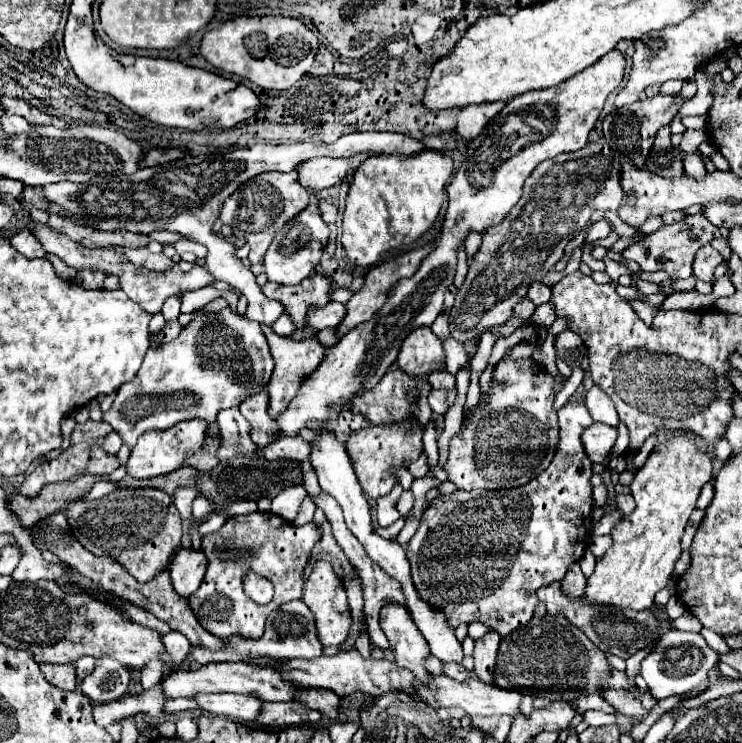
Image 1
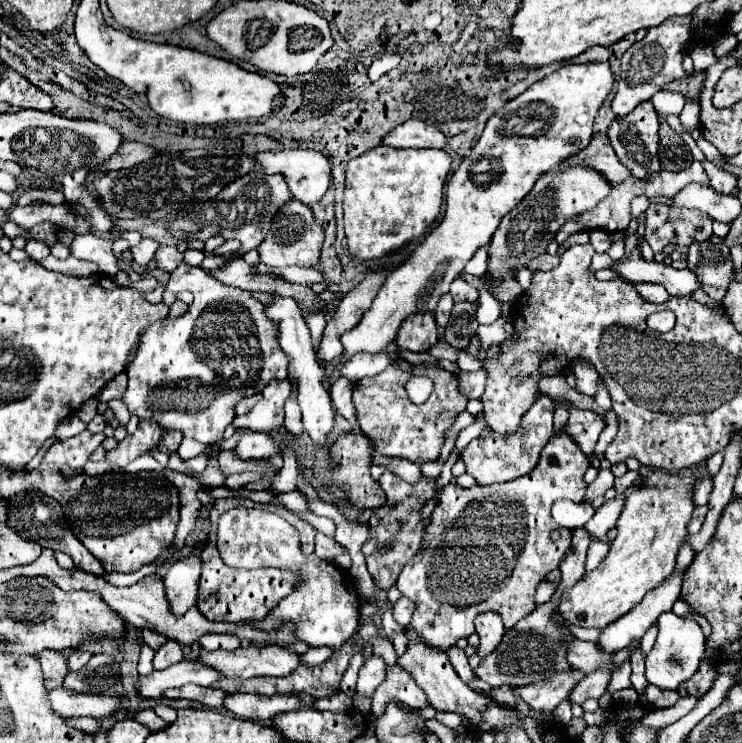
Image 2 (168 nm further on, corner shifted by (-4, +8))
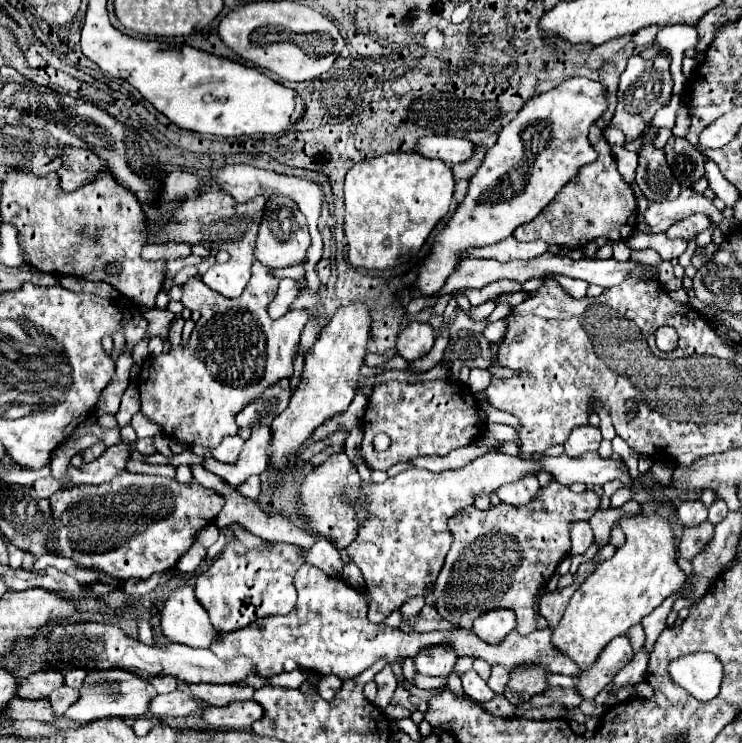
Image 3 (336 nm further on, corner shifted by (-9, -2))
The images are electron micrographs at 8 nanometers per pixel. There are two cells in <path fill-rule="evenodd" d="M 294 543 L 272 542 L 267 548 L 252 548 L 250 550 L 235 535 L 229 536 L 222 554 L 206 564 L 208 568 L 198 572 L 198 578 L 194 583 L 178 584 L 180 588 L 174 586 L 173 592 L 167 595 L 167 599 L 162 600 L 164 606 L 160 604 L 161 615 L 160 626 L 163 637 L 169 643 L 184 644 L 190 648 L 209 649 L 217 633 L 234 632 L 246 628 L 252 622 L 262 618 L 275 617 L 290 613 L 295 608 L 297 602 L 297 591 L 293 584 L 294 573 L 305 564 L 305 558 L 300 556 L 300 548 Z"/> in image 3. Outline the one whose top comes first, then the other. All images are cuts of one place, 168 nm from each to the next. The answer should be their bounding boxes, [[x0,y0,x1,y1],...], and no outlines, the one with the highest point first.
[[193,534,305,633],[160,583,217,649]]

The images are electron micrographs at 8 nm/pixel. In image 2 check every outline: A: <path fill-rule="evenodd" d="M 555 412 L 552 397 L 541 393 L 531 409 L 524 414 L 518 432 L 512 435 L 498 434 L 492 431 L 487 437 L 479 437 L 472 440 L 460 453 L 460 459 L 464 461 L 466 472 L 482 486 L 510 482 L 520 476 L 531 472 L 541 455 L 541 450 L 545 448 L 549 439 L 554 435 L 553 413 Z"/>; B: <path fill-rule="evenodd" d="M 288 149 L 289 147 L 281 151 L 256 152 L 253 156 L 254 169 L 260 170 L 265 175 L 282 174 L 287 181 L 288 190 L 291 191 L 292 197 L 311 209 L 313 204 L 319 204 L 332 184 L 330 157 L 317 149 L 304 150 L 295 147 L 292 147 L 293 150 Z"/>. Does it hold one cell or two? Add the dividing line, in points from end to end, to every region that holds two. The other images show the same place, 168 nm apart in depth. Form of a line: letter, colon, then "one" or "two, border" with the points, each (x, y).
A: one
B: one

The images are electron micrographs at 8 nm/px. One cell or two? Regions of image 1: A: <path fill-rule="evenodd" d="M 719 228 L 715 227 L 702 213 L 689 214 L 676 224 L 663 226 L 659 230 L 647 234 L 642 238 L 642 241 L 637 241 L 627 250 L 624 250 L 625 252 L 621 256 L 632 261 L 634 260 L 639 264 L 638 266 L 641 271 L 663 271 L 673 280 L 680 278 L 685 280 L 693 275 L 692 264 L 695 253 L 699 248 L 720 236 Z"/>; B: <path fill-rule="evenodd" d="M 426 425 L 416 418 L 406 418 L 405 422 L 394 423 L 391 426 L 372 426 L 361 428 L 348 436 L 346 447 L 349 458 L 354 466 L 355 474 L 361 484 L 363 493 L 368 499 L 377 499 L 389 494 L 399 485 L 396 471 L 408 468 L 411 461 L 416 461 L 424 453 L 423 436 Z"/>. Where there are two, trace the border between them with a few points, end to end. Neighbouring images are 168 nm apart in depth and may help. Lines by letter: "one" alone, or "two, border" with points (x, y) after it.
A: one
B: one

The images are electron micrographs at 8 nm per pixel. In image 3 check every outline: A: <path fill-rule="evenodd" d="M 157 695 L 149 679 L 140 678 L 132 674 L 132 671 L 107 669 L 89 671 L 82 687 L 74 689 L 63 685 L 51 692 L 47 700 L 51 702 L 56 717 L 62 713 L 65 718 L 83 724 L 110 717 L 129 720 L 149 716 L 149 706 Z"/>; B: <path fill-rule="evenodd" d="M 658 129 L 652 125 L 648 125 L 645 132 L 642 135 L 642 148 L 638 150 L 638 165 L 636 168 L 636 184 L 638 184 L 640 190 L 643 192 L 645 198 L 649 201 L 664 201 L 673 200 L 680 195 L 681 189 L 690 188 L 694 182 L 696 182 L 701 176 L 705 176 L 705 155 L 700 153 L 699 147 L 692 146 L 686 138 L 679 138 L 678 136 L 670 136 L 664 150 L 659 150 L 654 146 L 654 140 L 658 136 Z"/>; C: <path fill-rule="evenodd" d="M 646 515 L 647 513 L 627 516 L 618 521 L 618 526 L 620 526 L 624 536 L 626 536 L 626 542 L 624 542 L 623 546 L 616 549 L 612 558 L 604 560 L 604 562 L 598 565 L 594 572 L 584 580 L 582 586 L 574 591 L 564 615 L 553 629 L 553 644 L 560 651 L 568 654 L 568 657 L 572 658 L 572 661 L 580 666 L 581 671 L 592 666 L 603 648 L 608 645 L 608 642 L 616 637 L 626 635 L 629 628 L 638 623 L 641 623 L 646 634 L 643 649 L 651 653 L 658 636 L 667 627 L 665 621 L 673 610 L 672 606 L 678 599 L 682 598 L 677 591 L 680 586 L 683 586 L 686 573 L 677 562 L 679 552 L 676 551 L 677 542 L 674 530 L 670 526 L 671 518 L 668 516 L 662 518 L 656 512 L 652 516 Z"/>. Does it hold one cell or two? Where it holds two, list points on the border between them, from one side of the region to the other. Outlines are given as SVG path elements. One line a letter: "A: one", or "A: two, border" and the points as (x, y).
A: two, border (79, 689), (76, 700), (61, 712)
B: two, border (664, 150), (667, 166), (681, 188)
C: two, border (676, 593), (671, 594), (648, 613), (641, 622)

